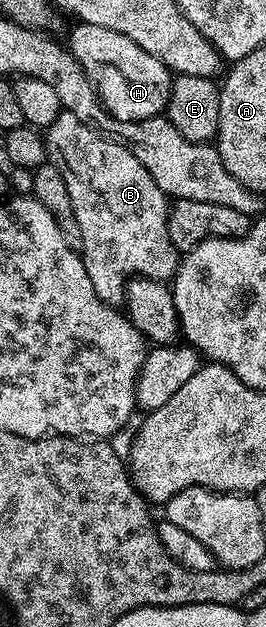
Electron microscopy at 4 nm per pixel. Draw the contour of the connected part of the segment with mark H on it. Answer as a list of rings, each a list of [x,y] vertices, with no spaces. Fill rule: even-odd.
[[[92,24],[74,25],[69,51],[81,66],[87,81],[104,110],[116,120],[148,120],[163,116],[171,93],[173,73],[153,54],[141,50],[133,38],[117,34],[117,30],[105,30],[105,26]]]

